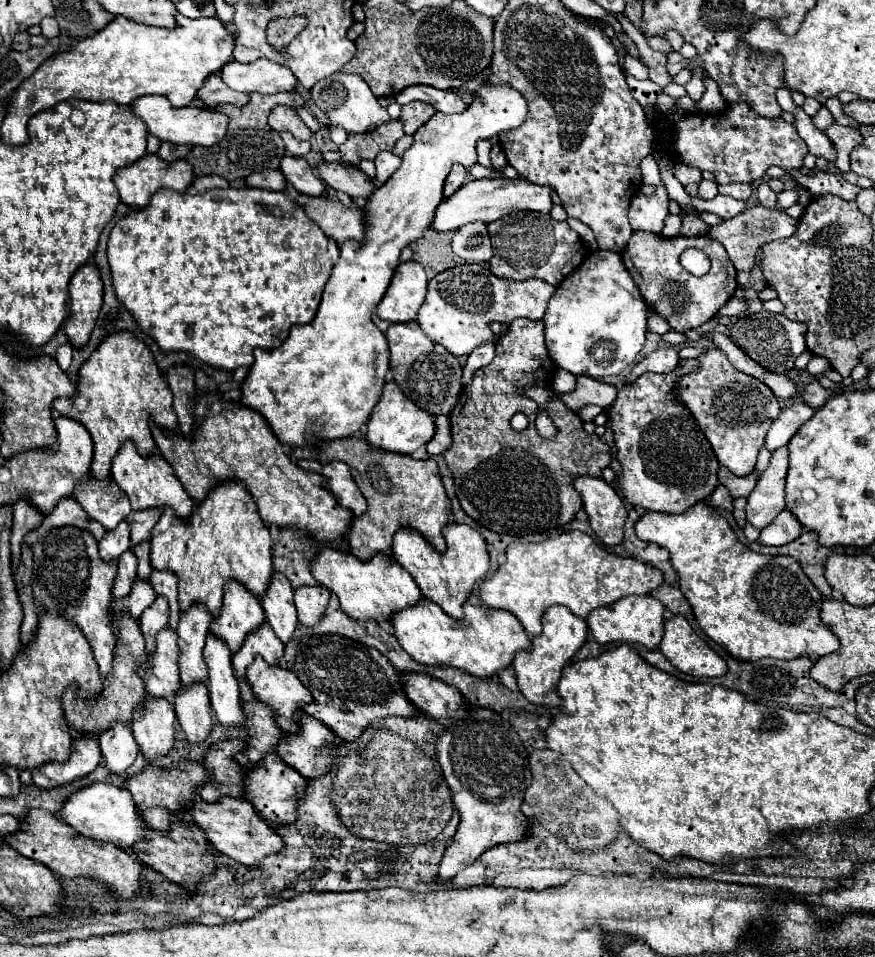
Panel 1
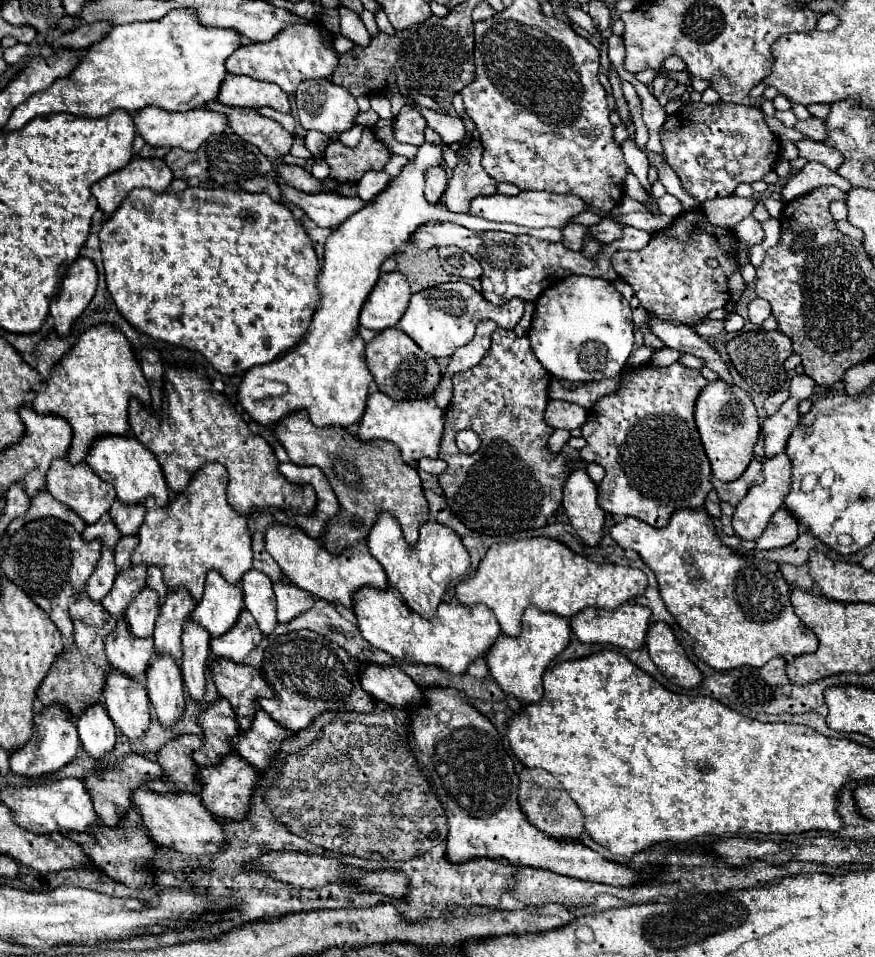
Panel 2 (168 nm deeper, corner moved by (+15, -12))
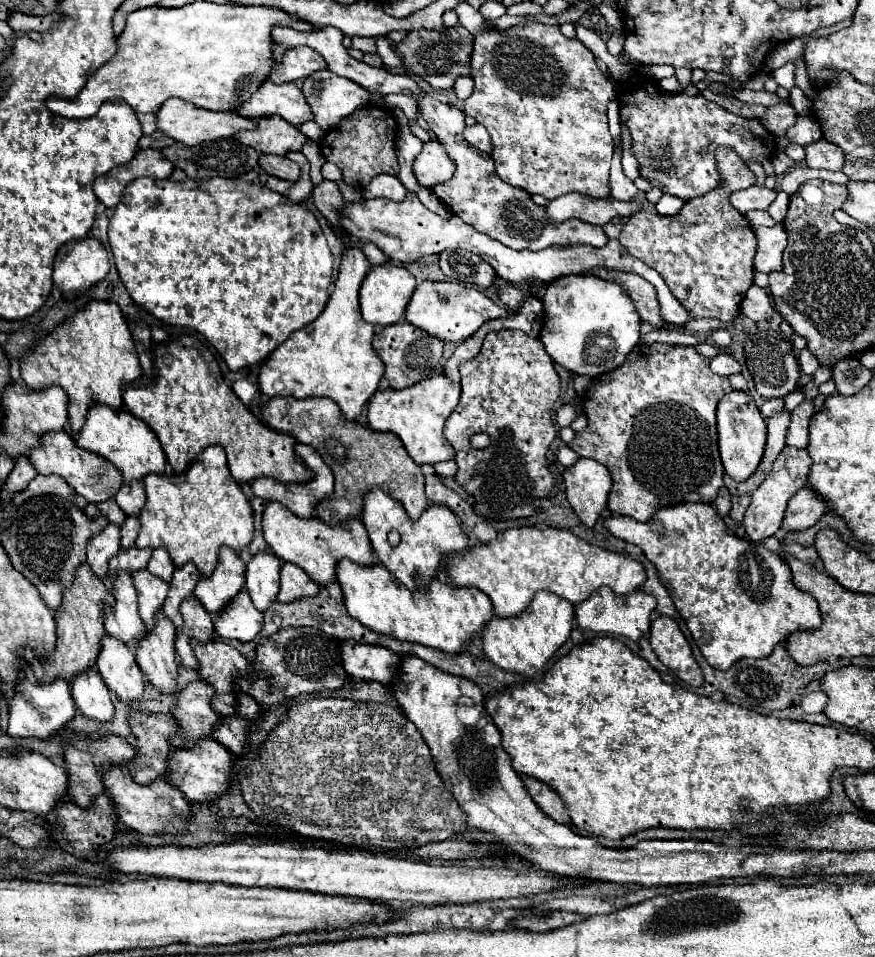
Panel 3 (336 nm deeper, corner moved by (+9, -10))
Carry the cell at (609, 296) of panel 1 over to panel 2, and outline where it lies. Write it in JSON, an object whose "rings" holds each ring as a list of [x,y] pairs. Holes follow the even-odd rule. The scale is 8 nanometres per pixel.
{"rings":[[[567,276],[537,298],[529,340],[539,362],[555,378],[579,384],[613,378],[621,372],[633,350],[629,302],[607,280]]]}

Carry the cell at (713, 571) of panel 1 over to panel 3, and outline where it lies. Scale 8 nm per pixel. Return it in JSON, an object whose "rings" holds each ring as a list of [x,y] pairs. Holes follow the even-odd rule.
{"rings":[[[693,502],[669,506],[659,510],[651,522],[637,522],[629,516],[607,518],[605,528],[613,536],[639,546],[657,566],[659,578],[671,594],[675,608],[687,622],[687,628],[693,640],[699,644],[701,654],[711,666],[719,670],[731,668],[731,664],[741,658],[767,658],[767,654],[771,654],[777,644],[785,642],[791,632],[817,630],[823,624],[815,598],[795,588],[787,562],[769,552],[763,544],[753,544],[731,536],[713,504]]]}

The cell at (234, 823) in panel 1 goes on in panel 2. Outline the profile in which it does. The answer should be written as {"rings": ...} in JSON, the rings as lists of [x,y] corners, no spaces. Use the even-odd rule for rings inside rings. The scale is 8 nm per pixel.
{"rings":[[[137,788],[137,790],[133,790],[131,802],[139,810],[149,838],[153,842],[157,842],[159,846],[175,848],[177,852],[183,852],[187,856],[219,854],[225,848],[221,824],[201,804],[199,796],[193,796],[189,792],[183,792],[183,794],[181,792],[179,794],[175,794],[175,792],[157,794],[157,792],[151,792],[147,788]]]}

